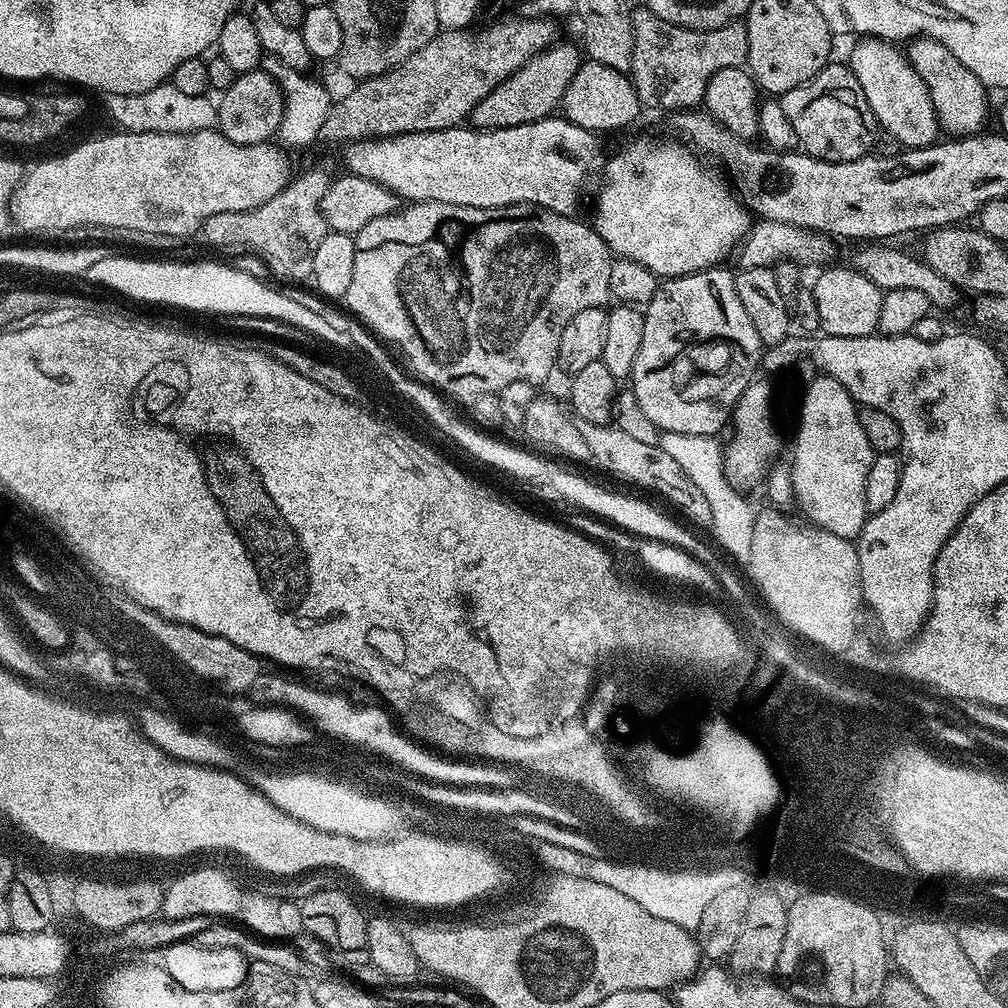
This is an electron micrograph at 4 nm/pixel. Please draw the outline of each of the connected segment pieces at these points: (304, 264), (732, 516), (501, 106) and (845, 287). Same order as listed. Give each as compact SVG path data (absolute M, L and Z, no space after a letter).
M308 168L301 176L293 175L286 187L262 206L206 218L202 237L212 248L245 248L253 252L280 280L307 281L312 275L314 250L330 231L320 209L329 183L330 176L322 169Z
M661 432L659 446L682 466L686 478L702 490L706 502L710 502L710 518L712 519L710 531L716 535L716 540L740 562L747 562L750 558L750 542L753 541L754 524L756 517L753 510L743 500L741 489L736 488L728 480L724 472L724 448L719 444L716 436L699 436L698 434L674 434Z
M557 42L540 52L529 64L522 66L513 76L490 90L490 94L486 94L486 98L482 98L478 106L474 106L470 117L471 127L481 130L509 128L533 124L553 115L563 105L566 90L570 82L574 82L574 74L578 74L580 69L582 52L577 45L576 48L572 44Z
M851 266L832 267L825 267L821 271L825 272L810 284L814 302L818 302L820 332L825 336L838 338L862 338L873 335L880 326L884 289L874 286L870 278L866 278Z

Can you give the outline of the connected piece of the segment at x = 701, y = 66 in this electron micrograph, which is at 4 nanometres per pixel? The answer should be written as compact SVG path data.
M640 6L632 13L632 25L634 54L630 79L645 109L657 108L667 114L699 109L704 102L706 86L718 70L742 68L748 63L750 38L743 19L703 32L666 22L666 18L658 18L658 14Z

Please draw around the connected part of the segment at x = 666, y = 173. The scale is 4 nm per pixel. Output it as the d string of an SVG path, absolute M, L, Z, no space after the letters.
M636 140L616 152L603 165L608 181L596 196L596 232L616 256L642 262L646 270L661 278L688 276L725 263L724 256L733 255L754 220L745 203L723 175L703 164L691 147L672 140Z

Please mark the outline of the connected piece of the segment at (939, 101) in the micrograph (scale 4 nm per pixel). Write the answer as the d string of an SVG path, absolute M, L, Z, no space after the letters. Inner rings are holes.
M921 36L913 39L908 46L908 61L914 70L918 70L922 82L926 82L941 129L956 138L977 135L988 116L989 89L980 83L977 76L970 74L970 70L966 70L966 66L962 66L962 62L958 62L958 58L954 58L946 46L942 46L942 42Z

